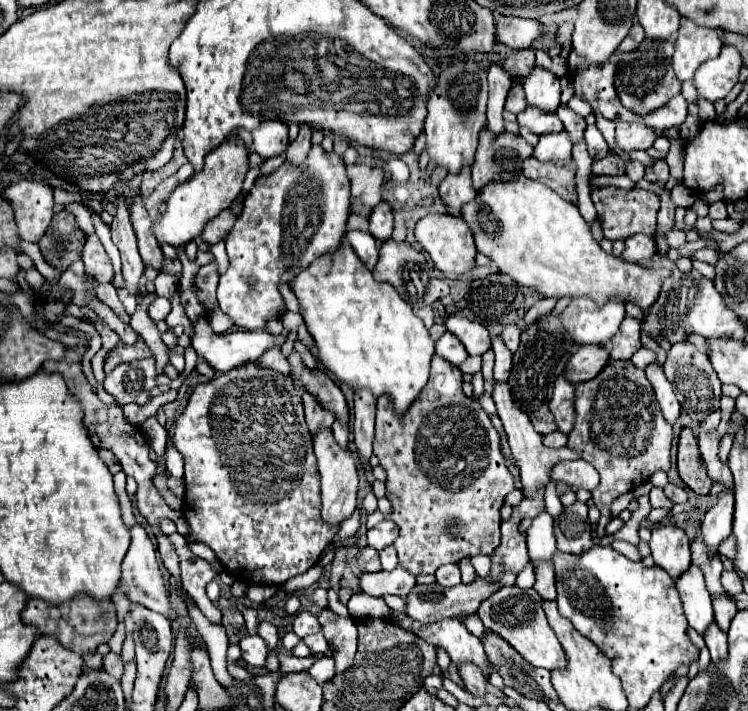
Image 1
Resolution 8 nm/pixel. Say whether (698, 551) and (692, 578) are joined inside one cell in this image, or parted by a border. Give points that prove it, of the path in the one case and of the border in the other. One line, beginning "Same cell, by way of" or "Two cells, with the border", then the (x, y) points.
Two cells, with the border (692, 562), (697, 567), (699, 567), (699, 569), (704, 573), (707, 589), (709, 590), (709, 593), (712, 596)

